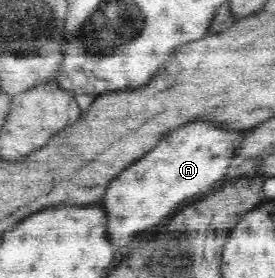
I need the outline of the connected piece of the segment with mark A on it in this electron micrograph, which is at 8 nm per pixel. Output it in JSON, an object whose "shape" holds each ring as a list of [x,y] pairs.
{"shape":[[[190,122],[178,130],[172,130],[152,152],[124,170],[108,186],[104,206],[108,210],[106,220],[110,242],[114,242],[114,246],[126,246],[134,234],[146,234],[148,226],[160,224],[180,202],[187,204],[205,195],[214,182],[226,176],[226,170],[242,140],[244,132],[224,130],[212,122]]]}

